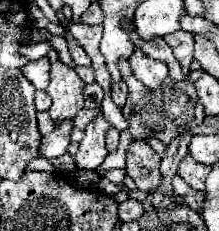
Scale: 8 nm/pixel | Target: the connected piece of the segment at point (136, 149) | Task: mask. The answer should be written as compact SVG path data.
M132 142L126 152L126 172L142 192L154 192L160 182L160 156L146 142Z

